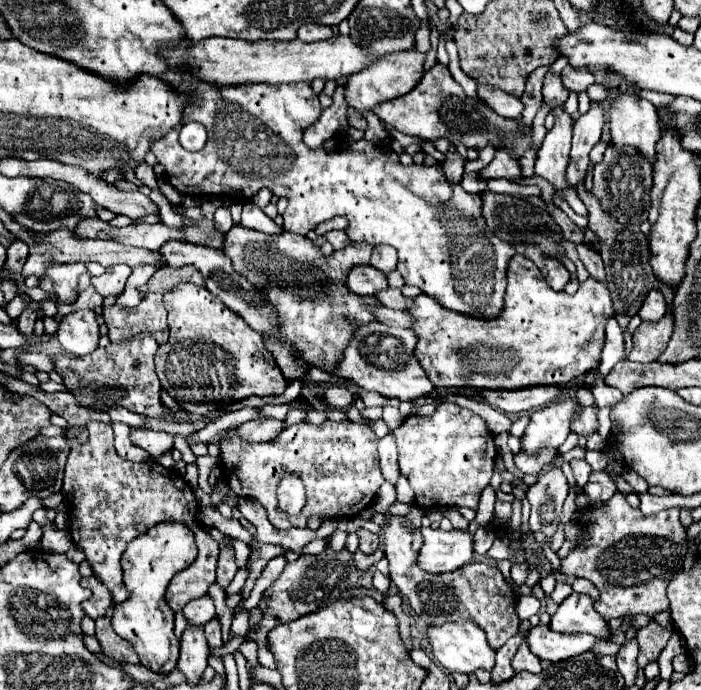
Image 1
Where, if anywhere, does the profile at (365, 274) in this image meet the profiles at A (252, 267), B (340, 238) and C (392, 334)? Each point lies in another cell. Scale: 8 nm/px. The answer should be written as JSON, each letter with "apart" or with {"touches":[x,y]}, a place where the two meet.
{"A":{"touches":[349,289]},"B":"apart","C":"apart"}

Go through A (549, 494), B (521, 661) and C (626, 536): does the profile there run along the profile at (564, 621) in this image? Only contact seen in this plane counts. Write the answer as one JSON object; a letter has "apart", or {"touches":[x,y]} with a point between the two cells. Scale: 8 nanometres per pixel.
{"A":"apart","B":"apart","C":{"touches":[598,613]}}

